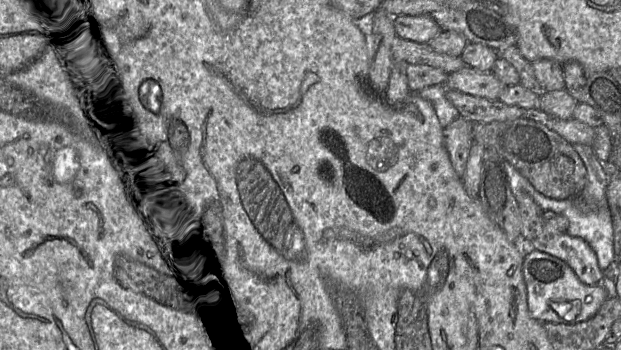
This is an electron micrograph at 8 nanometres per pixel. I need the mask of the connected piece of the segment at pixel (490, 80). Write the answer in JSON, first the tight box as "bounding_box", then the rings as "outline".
{"bounding_box":[444,66,506,100],"outline":[[[469,66],[450,73],[444,85],[449,90],[490,100],[499,100],[501,93],[506,88],[492,72],[481,72]]]}

